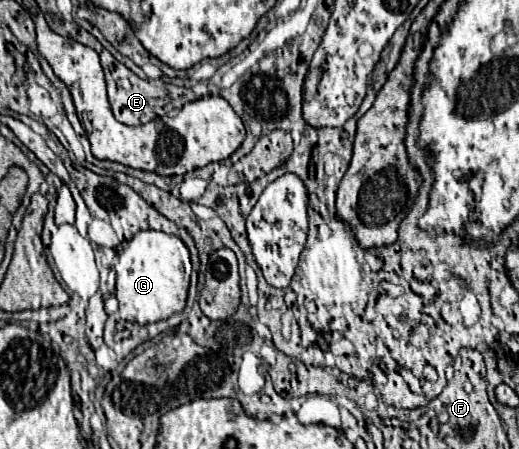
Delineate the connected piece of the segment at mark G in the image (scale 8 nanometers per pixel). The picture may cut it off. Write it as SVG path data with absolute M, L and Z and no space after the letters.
M140 231L128 241L116 265L115 296L120 303L120 317L132 323L146 325L180 313L186 307L191 272L190 252L181 239L176 235L168 235L160 231Z

